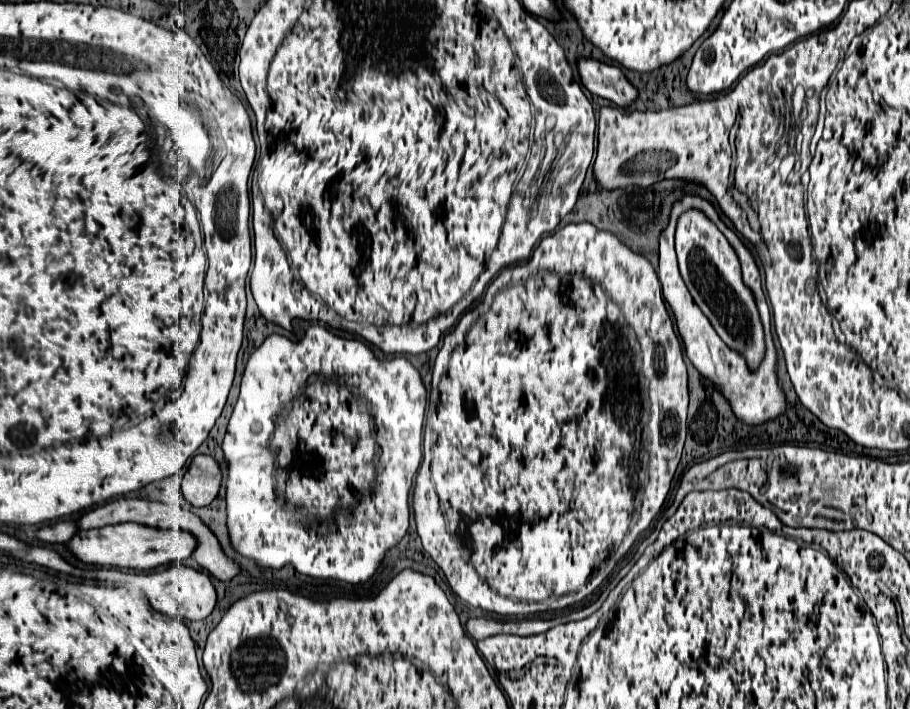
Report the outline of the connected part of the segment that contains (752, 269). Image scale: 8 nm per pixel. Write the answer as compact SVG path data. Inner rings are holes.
M684 195L684 199L674 205L672 215L670 215L670 225L660 235L660 283L662 283L662 289L664 289L664 299L670 303L672 311L674 311L676 325L678 325L680 337L684 341L684 349L686 349L688 359L694 363L694 367L700 371L702 377L710 379L724 393L724 397L732 405L734 415L738 419L742 419L744 423L750 423L750 425L758 425L758 423L764 423L766 419L774 419L774 415L782 415L782 407L786 407L786 401L784 401L784 391L782 391L782 387L778 387L778 379L776 379L776 349L774 349L774 343L772 343L771 309L762 290L760 271L756 267L756 261L754 261L752 253L744 247L744 243L738 239L738 235L724 225L724 221L718 217L716 209L712 207L712 203L708 203L706 199L700 199L696 195ZM690 209L702 211L724 233L724 237L730 241L730 245L734 247L734 251L740 259L743 281L747 287L750 287L750 291L756 297L760 321L764 325L764 341L766 341L766 353L764 353L764 359L762 359L762 363L756 371L748 369L746 359L738 351L726 347L726 343L718 337L718 333L714 331L710 321L704 317L704 313L694 303L692 295L688 293L688 289L686 289L682 277L680 277L678 263L676 263L676 251L674 251L674 231L676 231L676 223L678 223L680 215L690 211Z

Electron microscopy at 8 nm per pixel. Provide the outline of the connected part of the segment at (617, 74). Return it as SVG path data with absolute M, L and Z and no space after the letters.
M580 59L578 69L584 87L594 95L612 101L616 107L628 107L638 99L638 89L618 67L594 59Z

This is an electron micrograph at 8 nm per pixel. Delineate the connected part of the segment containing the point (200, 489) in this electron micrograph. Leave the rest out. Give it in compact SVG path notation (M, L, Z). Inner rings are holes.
M194 455L182 481L184 497L194 507L206 507L220 491L222 471L212 455Z

